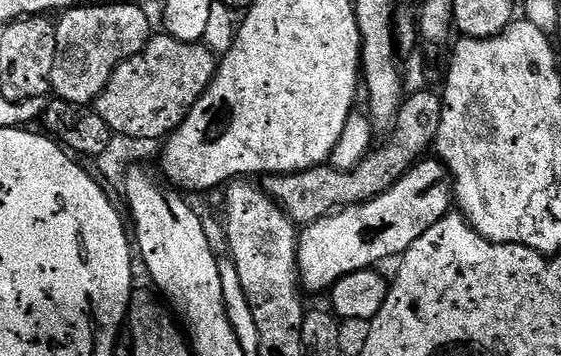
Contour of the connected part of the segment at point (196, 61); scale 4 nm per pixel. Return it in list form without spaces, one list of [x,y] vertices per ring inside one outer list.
[[[165,33],[155,34],[144,50],[136,53],[136,57],[128,57],[128,61],[121,63],[116,73],[112,73],[104,93],[96,101],[97,113],[104,117],[104,121],[115,135],[161,140],[185,121],[196,101],[200,101],[200,97],[214,79],[218,65],[219,60],[205,42],[185,43],[176,41],[176,37]]]

